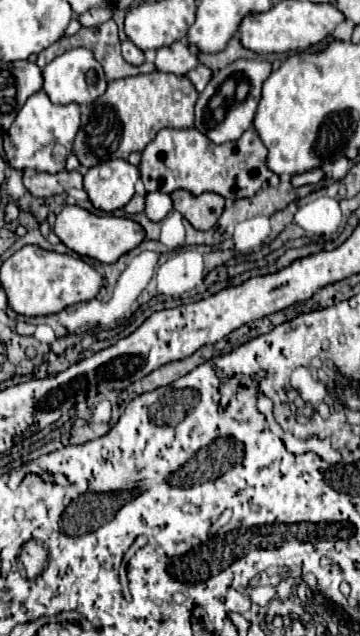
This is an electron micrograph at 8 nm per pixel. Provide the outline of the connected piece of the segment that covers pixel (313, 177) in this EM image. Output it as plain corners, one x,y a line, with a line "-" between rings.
314,169
314,171
308,171
308,173
304,173
304,175
296,175
296,177
292,177
292,185
294,185
294,187
314,185
314,183
318,183
322,177
324,177
322,169

